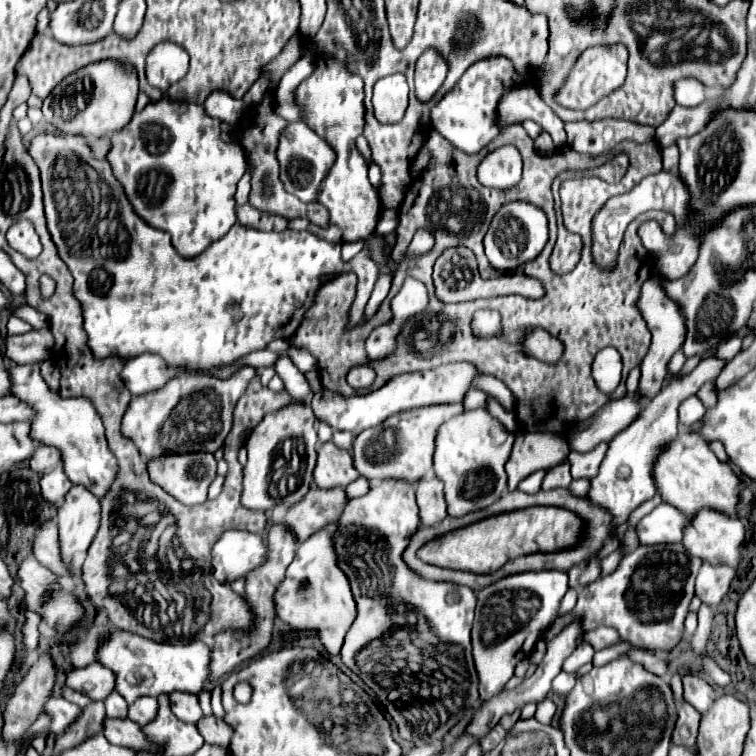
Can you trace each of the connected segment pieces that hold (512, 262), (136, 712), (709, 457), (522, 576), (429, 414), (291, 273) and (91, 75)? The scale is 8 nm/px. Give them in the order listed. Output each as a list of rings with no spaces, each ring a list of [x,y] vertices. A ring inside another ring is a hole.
[[[510,202],[504,204],[496,216],[492,218],[492,224],[484,236],[484,248],[490,264],[498,270],[514,270],[530,260],[534,260],[548,240],[548,220],[542,210],[538,210],[530,202]]]
[[[142,698],[142,700],[136,700],[130,710],[128,710],[128,718],[138,722],[140,726],[152,722],[158,714],[158,702],[156,698]]]
[[[678,434],[678,440],[674,440],[666,452],[662,452],[662,458],[658,458],[658,464],[654,466],[654,478],[664,502],[674,504],[688,516],[696,516],[704,508],[718,510],[728,516],[736,516],[738,512],[740,486],[744,480],[734,472],[730,462],[720,462],[716,458],[700,434]]]
[[[560,570],[546,572],[520,572],[506,576],[478,592],[476,618],[472,628],[472,654],[480,678],[480,698],[490,700],[504,690],[506,682],[514,676],[520,660],[528,658],[546,630],[558,616],[560,600],[568,590],[568,574]]]
[[[436,404],[436,406],[424,406],[424,408],[414,408],[406,410],[400,414],[390,416],[386,422],[380,426],[368,428],[354,440],[354,466],[358,472],[372,480],[374,484],[396,478],[396,480],[406,480],[406,482],[418,482],[432,470],[432,454],[436,446],[436,434],[440,424],[446,420],[458,416],[464,412],[464,404]]]
[[[38,134],[36,138],[32,138],[30,142],[30,156],[34,158],[34,162],[38,164],[40,168],[40,174],[42,174],[42,192],[44,192],[44,210],[46,210],[46,222],[48,222],[48,232],[58,248],[58,256],[66,262],[66,266],[70,268],[72,276],[74,276],[74,296],[78,298],[78,302],[82,304],[82,318],[84,318],[84,332],[88,336],[88,346],[92,350],[92,354],[96,358],[108,358],[108,356],[122,356],[122,358],[134,358],[134,356],[140,356],[140,354],[146,354],[146,352],[152,352],[152,354],[158,354],[162,356],[168,364],[172,364],[174,368],[212,368],[212,366],[218,366],[218,364],[230,364],[254,350],[262,350],[266,346],[262,344],[268,344],[276,338],[282,338],[282,340],[290,340],[296,330],[300,328],[302,320],[304,320],[304,314],[314,306],[316,302],[316,294],[318,294],[318,288],[322,286],[322,276],[328,276],[328,274],[344,274],[344,272],[356,272],[358,278],[360,278],[360,284],[362,288],[358,288],[358,298],[352,302],[350,306],[350,320],[348,320],[348,330],[354,328],[362,316],[364,316],[364,306],[366,302],[370,300],[370,294],[372,294],[372,288],[380,276],[380,268],[378,264],[372,260],[372,254],[370,254],[370,246],[364,244],[362,252],[358,252],[352,260],[344,262],[340,258],[340,246],[338,244],[330,244],[326,240],[320,240],[318,236],[310,234],[310,232],[298,232],[298,230],[284,230],[284,232],[260,232],[260,230],[254,230],[254,228],[246,228],[242,224],[234,224],[228,234],[224,236],[224,240],[216,240],[214,244],[208,246],[208,250],[204,250],[202,254],[194,256],[194,258],[184,258],[176,252],[176,248],[172,246],[170,242],[170,234],[162,232],[162,230],[156,230],[152,226],[148,226],[132,208],[122,184],[114,178],[108,162],[98,162],[94,158],[90,158],[90,164],[86,162],[84,156],[80,154],[74,154],[74,150],[70,150],[72,146],[80,148],[82,140],[78,140],[76,136],[54,136],[54,134]]]
[[[102,60],[98,64],[80,68],[78,72],[62,80],[56,92],[44,100],[42,112],[44,118],[64,134],[100,138],[120,132],[132,120],[136,98],[138,98],[138,74],[134,66],[128,62]]]

